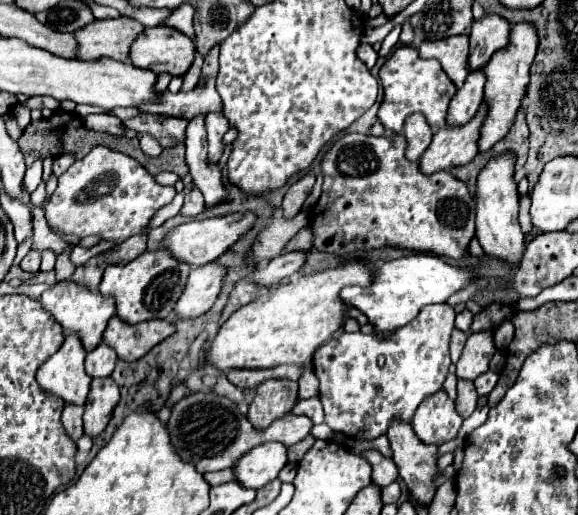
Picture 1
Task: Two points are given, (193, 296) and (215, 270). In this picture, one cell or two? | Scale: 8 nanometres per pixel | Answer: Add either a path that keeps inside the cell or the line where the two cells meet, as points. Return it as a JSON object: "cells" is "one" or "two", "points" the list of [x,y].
{"cells":"one","points":[[203,283]]}

